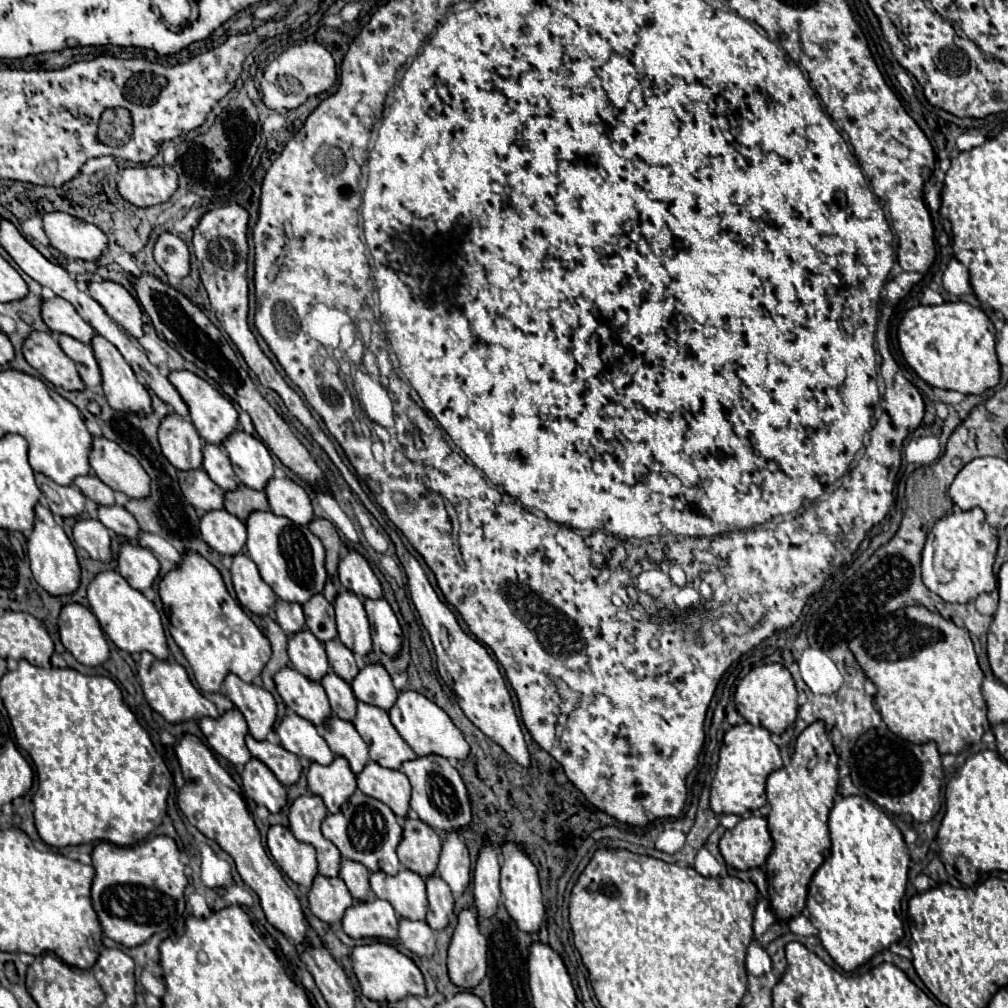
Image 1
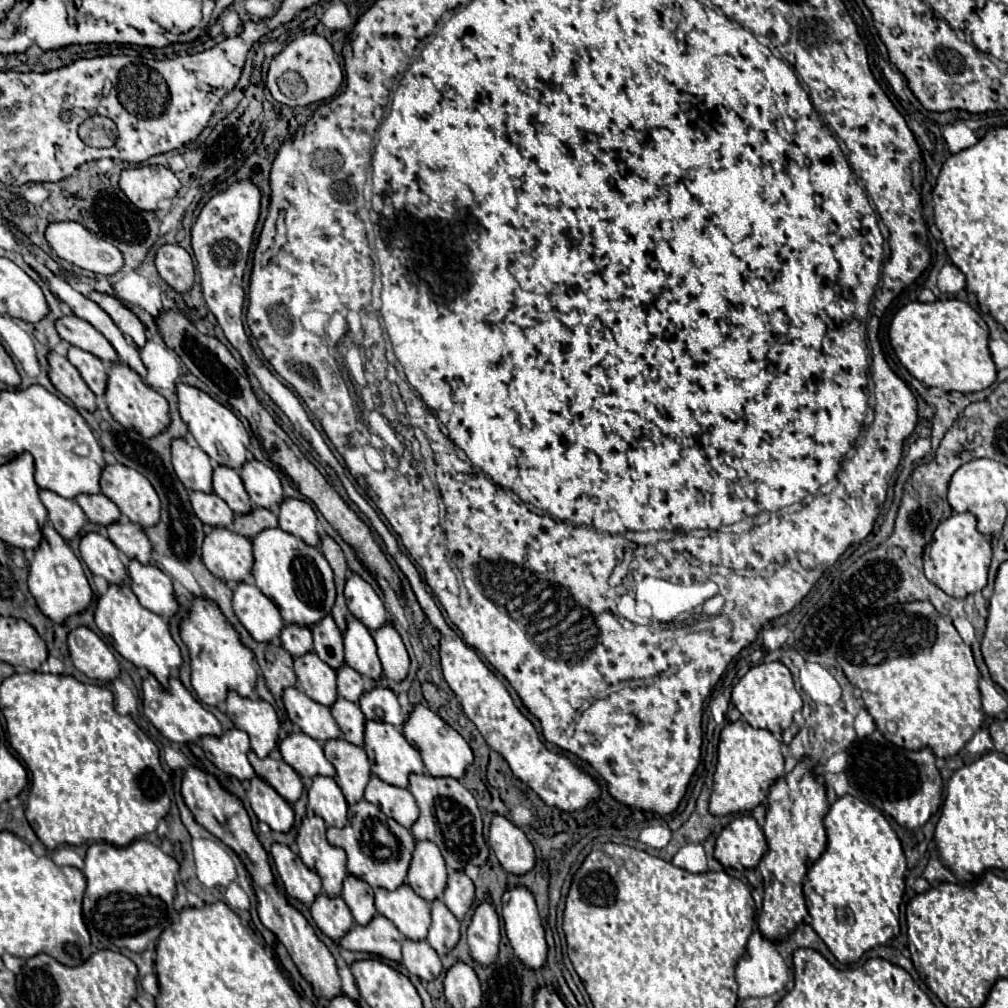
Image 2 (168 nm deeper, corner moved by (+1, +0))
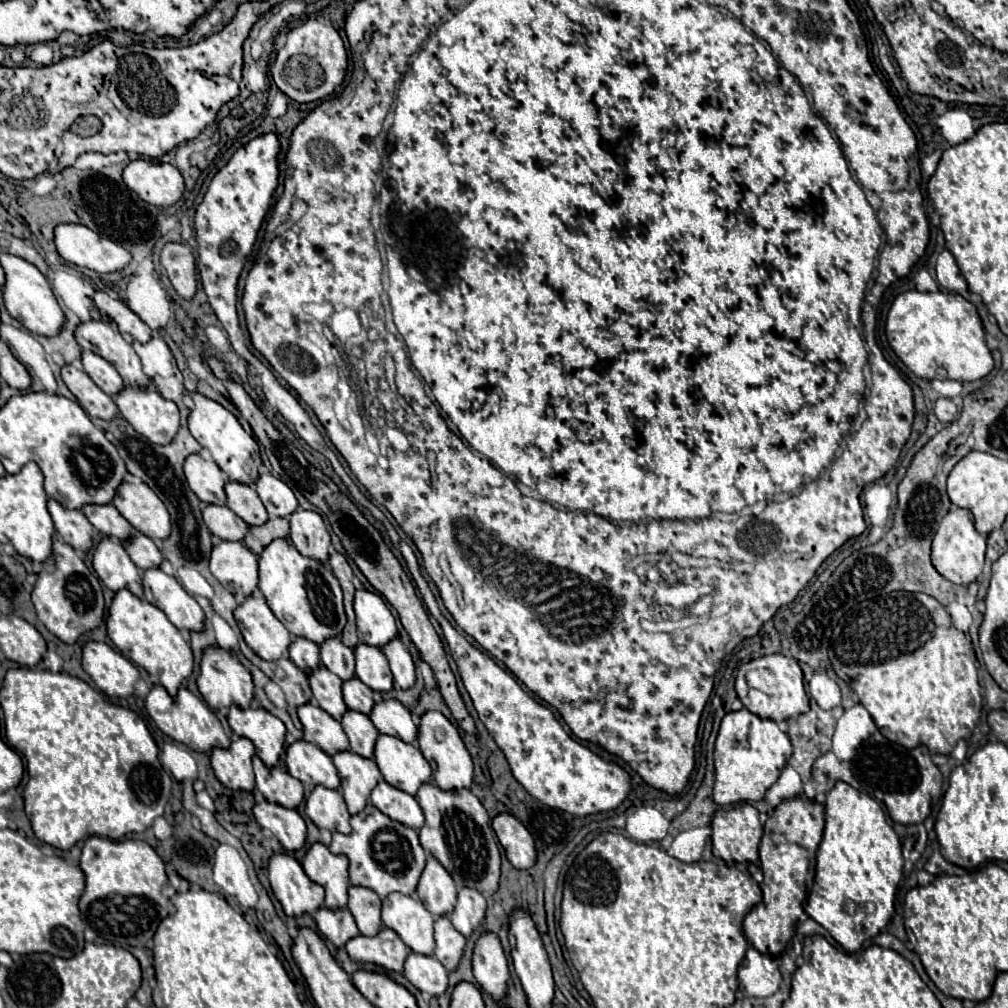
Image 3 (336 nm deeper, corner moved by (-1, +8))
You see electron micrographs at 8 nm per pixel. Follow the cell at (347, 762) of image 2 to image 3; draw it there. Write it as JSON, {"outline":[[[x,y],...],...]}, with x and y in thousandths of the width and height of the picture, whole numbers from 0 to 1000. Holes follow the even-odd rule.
{"outline":[[[335,746],[331,748],[331,760],[335,764],[339,776],[339,790],[343,794],[345,806],[355,808],[363,802],[367,786],[371,778],[375,778],[377,764],[371,754],[353,750],[351,746]]]}

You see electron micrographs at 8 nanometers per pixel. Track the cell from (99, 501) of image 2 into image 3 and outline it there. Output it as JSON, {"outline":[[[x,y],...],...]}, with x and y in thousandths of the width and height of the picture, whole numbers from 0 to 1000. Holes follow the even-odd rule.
{"outline":[[[85,502],[83,512],[89,516],[89,520],[103,532],[107,534],[115,534],[119,536],[123,542],[127,540],[127,536],[133,532],[133,524],[121,514],[121,510],[111,502]]]}

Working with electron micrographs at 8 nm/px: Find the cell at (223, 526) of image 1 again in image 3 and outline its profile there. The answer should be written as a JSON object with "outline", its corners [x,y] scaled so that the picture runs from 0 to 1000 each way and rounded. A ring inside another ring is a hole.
{"outline":[[[218,538],[212,542],[208,567],[230,589],[248,591],[256,583],[256,552],[240,538]]]}

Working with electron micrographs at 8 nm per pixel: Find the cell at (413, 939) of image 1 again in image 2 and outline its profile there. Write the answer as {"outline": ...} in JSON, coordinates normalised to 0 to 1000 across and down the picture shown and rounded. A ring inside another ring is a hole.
{"outline":[[[403,931],[399,937],[399,954],[419,974],[433,970],[438,962],[437,948],[423,933],[405,933]]]}

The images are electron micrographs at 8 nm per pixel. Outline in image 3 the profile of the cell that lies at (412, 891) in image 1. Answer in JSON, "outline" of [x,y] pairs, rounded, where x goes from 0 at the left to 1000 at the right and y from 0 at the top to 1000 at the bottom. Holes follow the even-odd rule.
{"outline":[[[391,885],[379,893],[379,915],[413,946],[431,944],[431,911],[417,893]]]}

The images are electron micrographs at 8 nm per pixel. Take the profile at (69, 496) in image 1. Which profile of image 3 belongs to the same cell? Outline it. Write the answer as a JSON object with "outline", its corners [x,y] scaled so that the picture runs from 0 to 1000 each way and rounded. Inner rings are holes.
{"outline":[[[48,496],[48,506],[54,516],[60,536],[69,540],[75,548],[85,550],[91,544],[93,524],[79,506],[67,506],[54,496]]]}

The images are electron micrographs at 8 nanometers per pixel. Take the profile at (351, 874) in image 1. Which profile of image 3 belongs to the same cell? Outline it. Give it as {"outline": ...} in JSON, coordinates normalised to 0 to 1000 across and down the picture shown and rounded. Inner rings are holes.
{"outline":[[[347,879],[345,903],[349,905],[359,929],[373,929],[377,925],[379,921],[377,901],[379,901],[379,895],[373,885],[359,879]]]}

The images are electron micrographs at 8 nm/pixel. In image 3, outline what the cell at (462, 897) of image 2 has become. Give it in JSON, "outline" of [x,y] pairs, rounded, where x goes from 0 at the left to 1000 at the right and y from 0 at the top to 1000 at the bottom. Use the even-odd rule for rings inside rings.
{"outline":[[[456,881],[452,901],[446,907],[450,921],[454,921],[454,925],[458,925],[460,931],[466,931],[466,927],[478,917],[480,909],[482,909],[480,889],[468,881]]]}

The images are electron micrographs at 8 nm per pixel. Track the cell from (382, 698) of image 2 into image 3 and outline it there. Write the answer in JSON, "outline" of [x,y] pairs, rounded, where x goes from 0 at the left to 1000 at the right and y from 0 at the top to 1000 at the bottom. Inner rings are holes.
{"outline":[[[381,694],[373,698],[367,714],[377,728],[385,728],[401,736],[411,736],[415,730],[415,722],[409,716],[407,704],[403,704],[395,694]]]}

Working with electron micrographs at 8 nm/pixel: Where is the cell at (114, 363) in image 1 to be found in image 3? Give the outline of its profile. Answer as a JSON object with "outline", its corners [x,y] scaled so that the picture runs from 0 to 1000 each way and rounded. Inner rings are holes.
{"outline":[[[123,383],[115,393],[119,411],[131,425],[153,440],[169,440],[177,429],[177,405],[173,399],[163,397],[153,385],[139,387]]]}

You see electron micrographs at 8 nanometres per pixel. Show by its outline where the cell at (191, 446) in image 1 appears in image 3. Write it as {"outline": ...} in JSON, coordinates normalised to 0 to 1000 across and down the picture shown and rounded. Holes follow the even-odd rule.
{"outline":[[[190,450],[183,458],[183,470],[198,498],[216,502],[224,500],[222,480],[226,472],[216,464],[216,460],[212,460],[212,456],[198,450]]]}

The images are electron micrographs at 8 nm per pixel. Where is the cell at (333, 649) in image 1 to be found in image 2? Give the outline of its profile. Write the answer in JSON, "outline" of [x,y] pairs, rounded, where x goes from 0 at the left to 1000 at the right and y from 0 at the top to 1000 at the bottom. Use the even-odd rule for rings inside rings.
{"outline":[[[341,659],[341,663],[333,663],[333,675],[335,675],[335,690],[355,696],[357,688],[361,687],[359,671],[351,663]]]}

